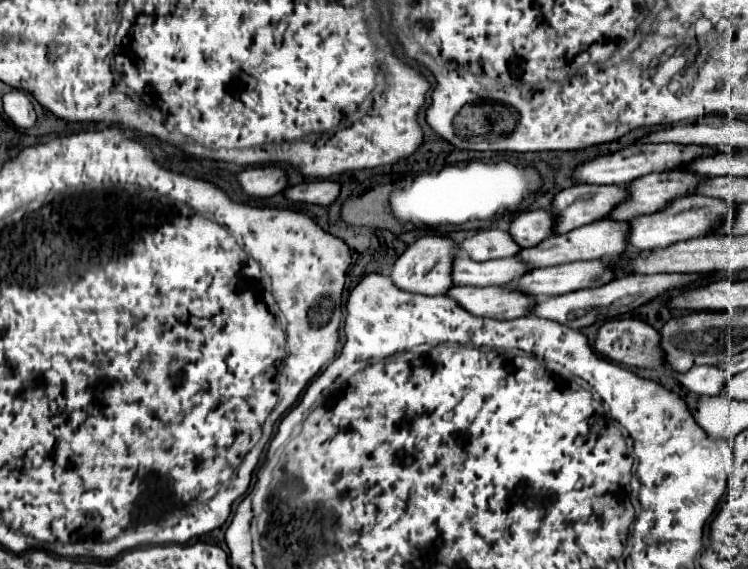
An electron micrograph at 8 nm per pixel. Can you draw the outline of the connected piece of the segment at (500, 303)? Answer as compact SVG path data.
M464 285L464 287L452 287L448 295L456 299L472 315L490 319L524 317L524 311L528 311L528 303L536 303L534 299L528 299L528 295L516 295L516 291L508 291L508 287Z

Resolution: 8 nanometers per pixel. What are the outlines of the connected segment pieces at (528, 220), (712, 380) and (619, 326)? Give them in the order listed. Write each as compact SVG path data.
M538 209L538 211L526 211L520 213L512 223L510 223L510 235L516 239L516 243L520 243L520 247L536 247L536 243L542 243L544 239L552 237L554 231L552 227L556 227L556 219L552 219L552 215L548 215L548 211Z
M708 365L708 367L692 367L692 371L686 371L684 375L676 375L676 379L692 393L698 395L718 395L724 393L724 383L732 375L724 375L720 367Z
M612 319L600 327L596 339L596 351L628 367L660 369L660 347L656 347L656 343L660 343L660 333L648 323L640 319Z

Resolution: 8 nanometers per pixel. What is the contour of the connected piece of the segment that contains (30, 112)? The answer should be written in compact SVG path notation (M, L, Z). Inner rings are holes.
M10 91L4 95L4 111L18 127L32 127L36 123L36 113L32 101L24 91Z

